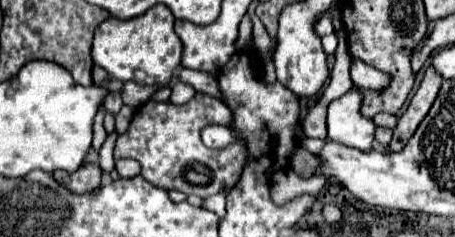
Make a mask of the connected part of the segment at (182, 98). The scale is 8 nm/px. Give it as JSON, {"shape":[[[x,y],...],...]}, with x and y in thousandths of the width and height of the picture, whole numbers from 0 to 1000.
{"shape":[[[382,350],[378,359],[378,409],[374,426],[378,435],[413,435],[413,418],[422,418],[431,401],[426,367],[409,359],[409,350]]]}

